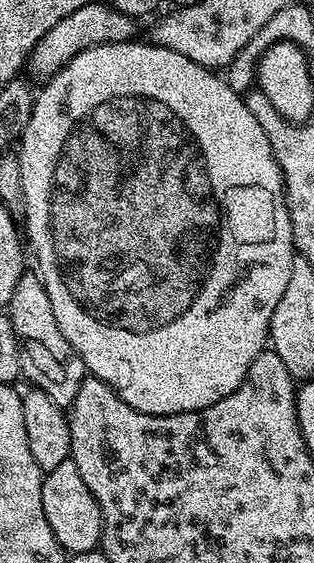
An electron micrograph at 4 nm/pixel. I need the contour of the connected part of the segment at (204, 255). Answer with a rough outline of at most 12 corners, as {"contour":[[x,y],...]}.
{"contour":[[71,58],[19,141],[55,322],[143,414],[266,351],[295,249],[242,93]]}

